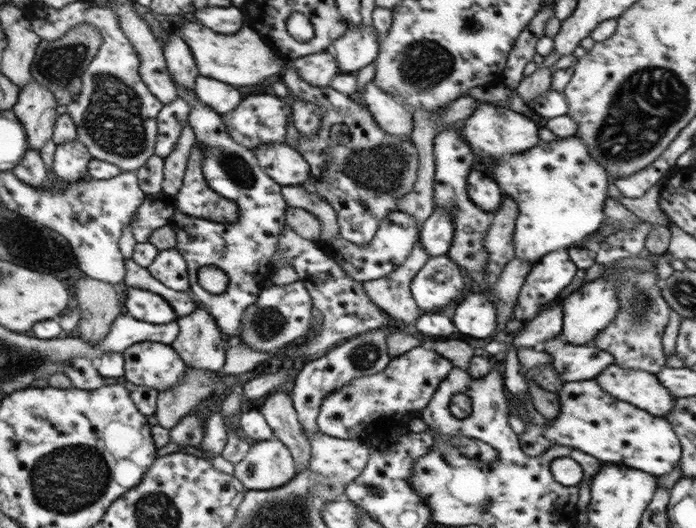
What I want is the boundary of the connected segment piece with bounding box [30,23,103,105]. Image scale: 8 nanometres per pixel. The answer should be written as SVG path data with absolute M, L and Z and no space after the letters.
M88 23L76 25L58 40L41 39L30 67L33 79L46 85L61 105L70 104L80 94L84 68L93 61L102 41L98 29Z

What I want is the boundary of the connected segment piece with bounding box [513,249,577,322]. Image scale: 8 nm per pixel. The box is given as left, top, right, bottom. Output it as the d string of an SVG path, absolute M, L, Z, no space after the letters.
M566 249L550 252L535 261L513 306L515 318L527 322L538 314L540 306L558 301L560 291L572 282L576 271Z

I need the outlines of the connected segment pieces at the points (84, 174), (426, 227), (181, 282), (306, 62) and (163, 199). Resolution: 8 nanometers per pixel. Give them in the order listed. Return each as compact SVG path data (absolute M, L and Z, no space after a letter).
M72 141L59 144L54 153L52 170L68 183L75 183L90 178L88 166L92 154L84 143Z
M436 206L436 209L421 226L419 238L421 239L422 246L428 253L429 258L446 255L450 250L455 233L455 224L452 222L451 218L453 216L449 214L450 211L452 210L446 210L443 206Z
M178 249L161 250L150 266L149 273L174 290L190 293L187 262L180 256Z
M330 49L288 61L286 68L298 73L302 80L312 86L319 87L328 86L332 78L339 73L338 63Z
M160 191L158 194L145 196L136 220L129 226L134 240L138 243L149 242L150 234L154 230L170 224L176 210L178 208L175 195Z

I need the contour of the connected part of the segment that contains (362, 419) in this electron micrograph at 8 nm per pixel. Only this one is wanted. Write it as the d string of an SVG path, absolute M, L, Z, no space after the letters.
M416 346L392 359L385 370L356 378L340 390L333 390L320 406L317 416L319 430L334 438L366 440L368 434L384 425L400 426L404 418L420 414L430 404L438 385L450 376L454 368L450 360L435 351Z

